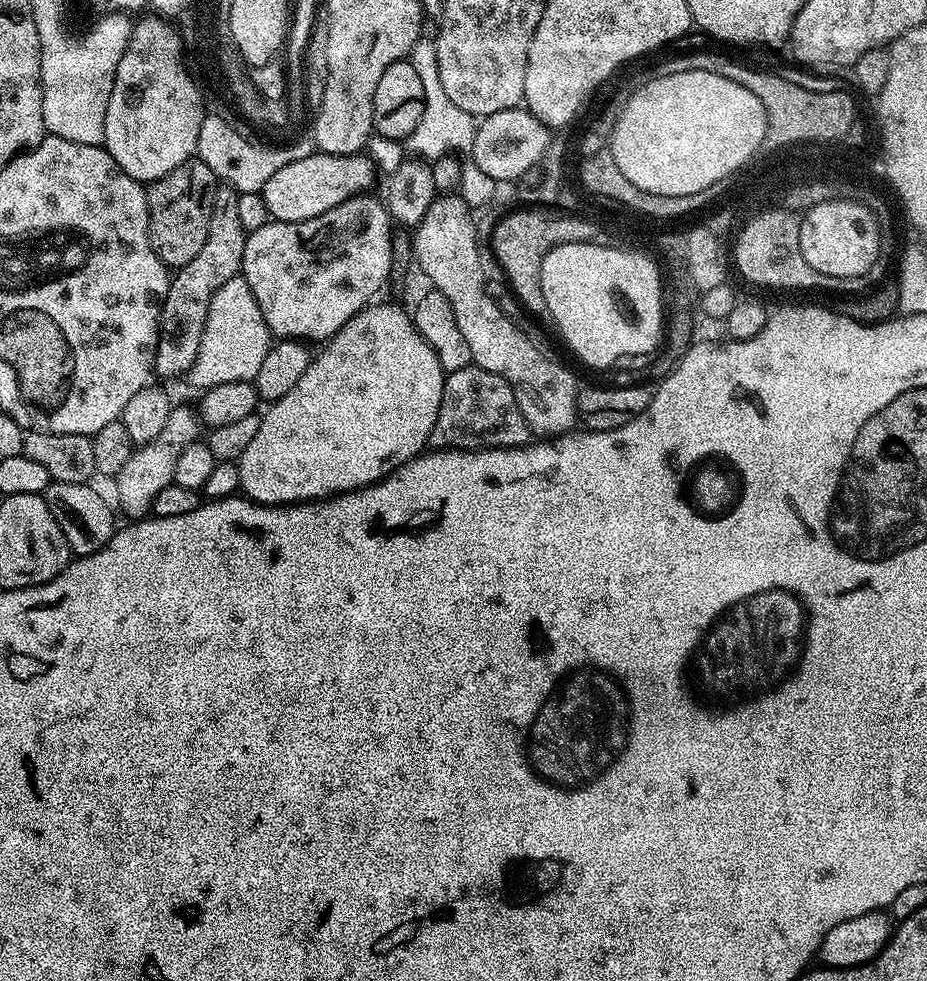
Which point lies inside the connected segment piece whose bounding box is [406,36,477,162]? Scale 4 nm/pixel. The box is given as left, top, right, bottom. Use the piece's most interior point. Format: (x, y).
(443, 127)

